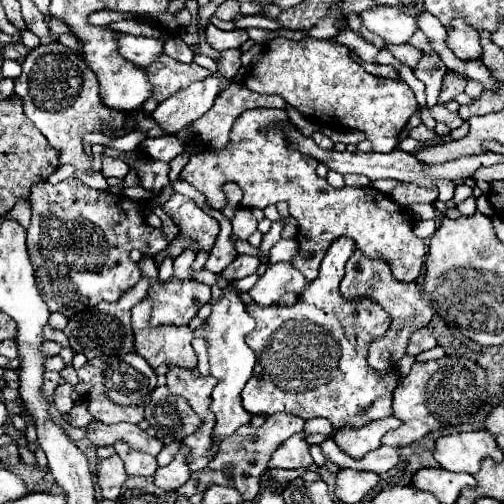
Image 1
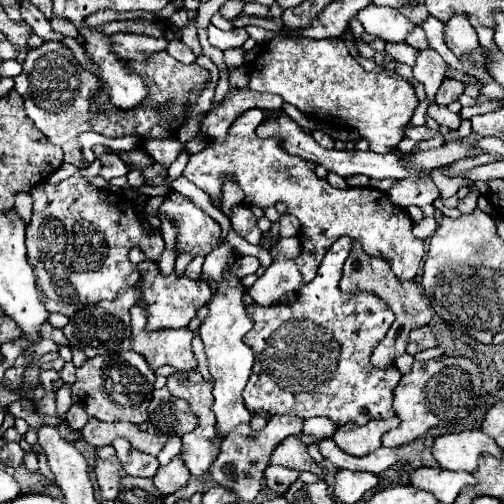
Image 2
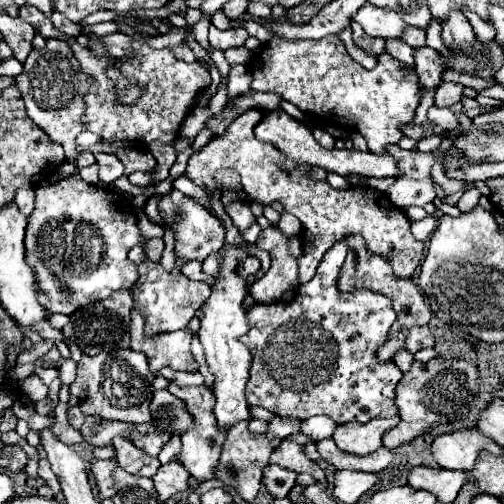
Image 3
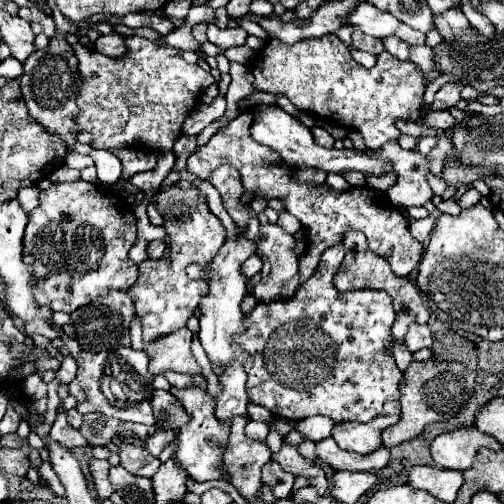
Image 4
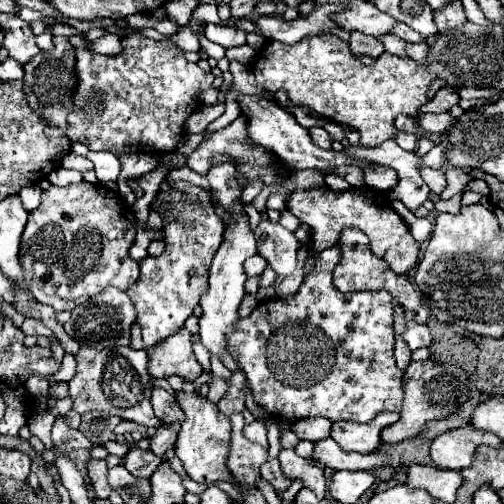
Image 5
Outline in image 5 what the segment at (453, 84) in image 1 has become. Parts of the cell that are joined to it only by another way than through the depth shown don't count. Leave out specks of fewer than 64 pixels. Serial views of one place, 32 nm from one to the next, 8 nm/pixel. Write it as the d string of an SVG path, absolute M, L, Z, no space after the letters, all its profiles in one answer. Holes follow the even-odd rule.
M444 86L444 88L440 88L440 90L436 92L436 96L434 96L432 102L428 102L428 104L424 104L424 106L420 108L420 112L422 112L422 114L426 114L426 112L448 112L448 110L450 110L454 104L458 104L458 102L460 102L458 90L452 88L452 86Z

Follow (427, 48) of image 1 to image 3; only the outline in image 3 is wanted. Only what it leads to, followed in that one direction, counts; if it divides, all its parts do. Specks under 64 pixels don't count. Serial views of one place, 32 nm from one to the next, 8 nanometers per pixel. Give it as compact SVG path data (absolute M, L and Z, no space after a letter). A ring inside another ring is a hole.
M408 28L408 32L404 32L404 42L410 44L412 48L424 48L426 46L426 32L420 28Z

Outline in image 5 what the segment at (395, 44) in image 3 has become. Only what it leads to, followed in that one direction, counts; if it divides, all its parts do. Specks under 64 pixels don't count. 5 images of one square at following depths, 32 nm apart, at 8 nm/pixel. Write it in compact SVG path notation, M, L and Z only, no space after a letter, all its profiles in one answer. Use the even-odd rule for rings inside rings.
M388 34L388 36L382 36L380 42L382 42L384 48L386 48L390 54L394 54L394 56L400 56L400 58L406 58L406 56L408 56L408 52L406 52L406 42L400 40L398 36Z

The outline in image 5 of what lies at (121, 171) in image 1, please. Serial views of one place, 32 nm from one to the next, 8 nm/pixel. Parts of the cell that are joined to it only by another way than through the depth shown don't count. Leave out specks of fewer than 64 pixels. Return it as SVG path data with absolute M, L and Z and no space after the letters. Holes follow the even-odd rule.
M88 152L86 156L94 162L98 182L116 182L120 174L120 160L112 152Z

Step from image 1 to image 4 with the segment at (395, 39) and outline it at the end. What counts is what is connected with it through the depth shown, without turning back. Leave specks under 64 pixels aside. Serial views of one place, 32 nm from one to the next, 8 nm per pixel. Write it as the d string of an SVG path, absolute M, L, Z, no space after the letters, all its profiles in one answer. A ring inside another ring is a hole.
M362 2L358 10L348 16L348 24L360 26L366 34L374 38L388 38L388 36L396 36L396 30L400 28L402 22L392 12L386 12L368 2Z

